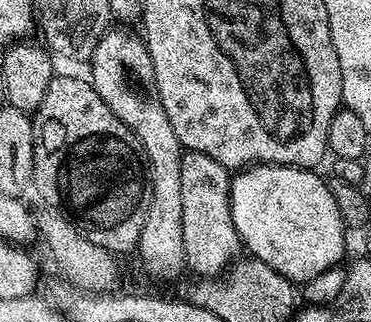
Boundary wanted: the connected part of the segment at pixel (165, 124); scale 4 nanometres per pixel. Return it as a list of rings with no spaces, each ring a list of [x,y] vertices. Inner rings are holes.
[[[108,29],[93,49],[89,60],[91,75],[89,82],[97,89],[101,101],[109,105],[109,109],[137,137],[145,160],[145,170],[149,180],[147,196],[147,212],[145,225],[141,225],[141,237],[137,248],[137,256],[143,262],[143,267],[151,275],[159,279],[171,279],[185,271],[185,256],[183,253],[183,230],[181,229],[181,161],[185,148],[177,141],[177,133],[173,133],[173,125],[169,117],[165,117],[165,109],[159,100],[155,88],[153,61],[147,52],[147,44],[138,34],[131,31],[115,31]]]

